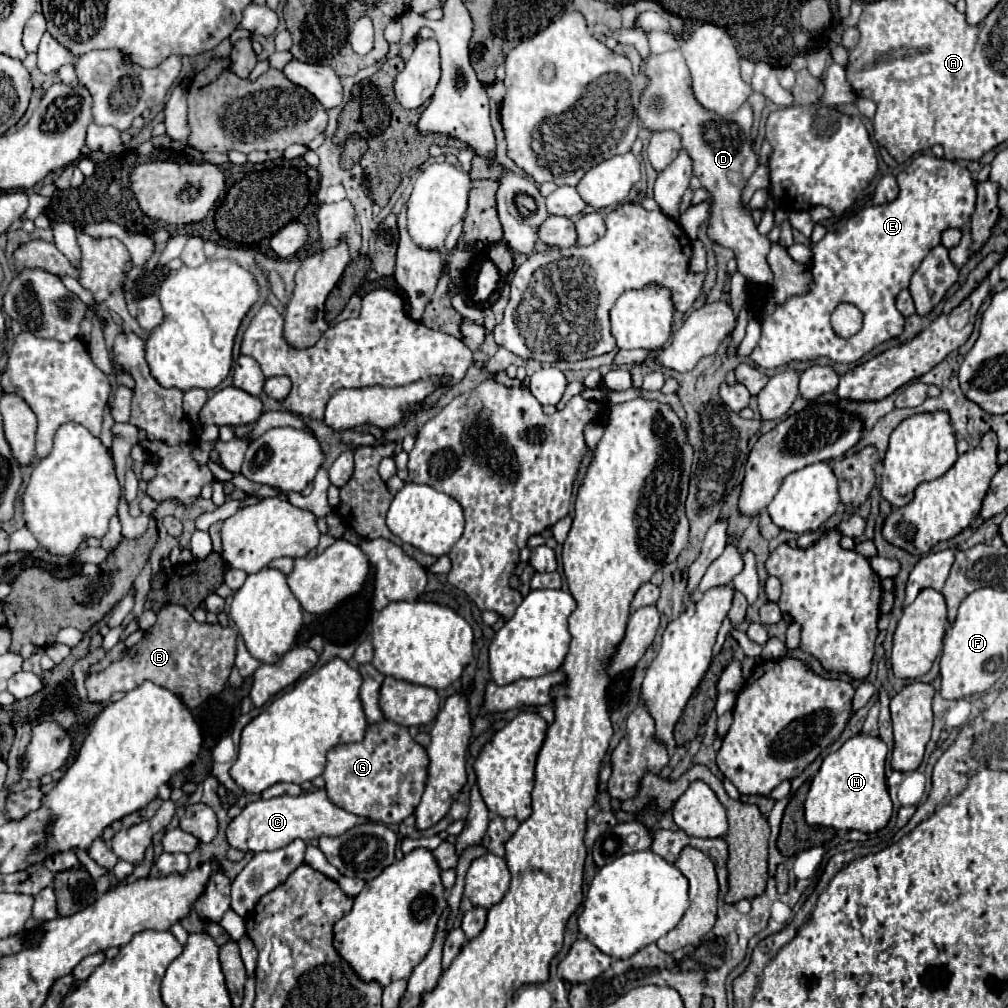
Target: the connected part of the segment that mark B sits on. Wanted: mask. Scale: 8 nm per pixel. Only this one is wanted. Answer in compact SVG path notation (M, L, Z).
M168 604L158 612L158 622L148 628L142 640L128 648L122 660L112 662L102 672L86 676L88 702L106 702L114 692L130 692L144 680L154 682L182 698L184 706L194 710L208 696L218 694L228 682L236 656L236 632L220 624L198 624L182 606Z

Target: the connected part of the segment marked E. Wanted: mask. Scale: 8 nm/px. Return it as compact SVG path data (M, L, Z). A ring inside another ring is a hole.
M918 156L912 160L912 164L898 174L898 186L900 194L894 202L884 206L868 206L862 212L848 218L846 224L842 224L838 230L828 231L828 234L812 244L812 282L808 284L808 292L800 296L790 296L784 304L778 304L772 314L764 312L764 306L754 302L754 314L762 320L762 338L750 358L762 366L762 368L780 368L784 364L790 364L792 360L808 362L826 356L832 364L850 364L860 360L864 354L868 354L874 346L898 338L904 328L904 316L896 308L896 296L900 290L908 288L910 276L920 266L920 262L926 258L926 254L940 244L942 230L954 226L962 230L962 240L954 248L954 266L962 268L964 262L970 258L968 244L970 244L970 218L974 212L976 202L976 186L972 182L972 176L968 168L950 162L946 158L934 158L934 156ZM848 302L860 308L864 322L858 334L850 338L840 338L830 324L830 316L836 310L838 304Z

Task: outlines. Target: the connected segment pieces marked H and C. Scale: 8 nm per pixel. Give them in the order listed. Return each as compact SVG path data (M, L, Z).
M858 734L846 740L840 750L828 754L806 796L806 822L836 830L858 830L866 834L886 828L892 816L892 800L888 796L884 774L886 756L888 746L880 738L868 734Z
M314 790L314 792L302 792L300 796L278 796L270 800L256 800L250 802L240 816L236 816L226 830L228 842L232 848L238 848L242 852L264 852L264 850L278 850L282 846L288 846L296 838L300 840L314 840L322 834L326 836L340 836L346 830L370 822L368 818L356 816L346 812L344 808L332 804L326 796L326 790Z

